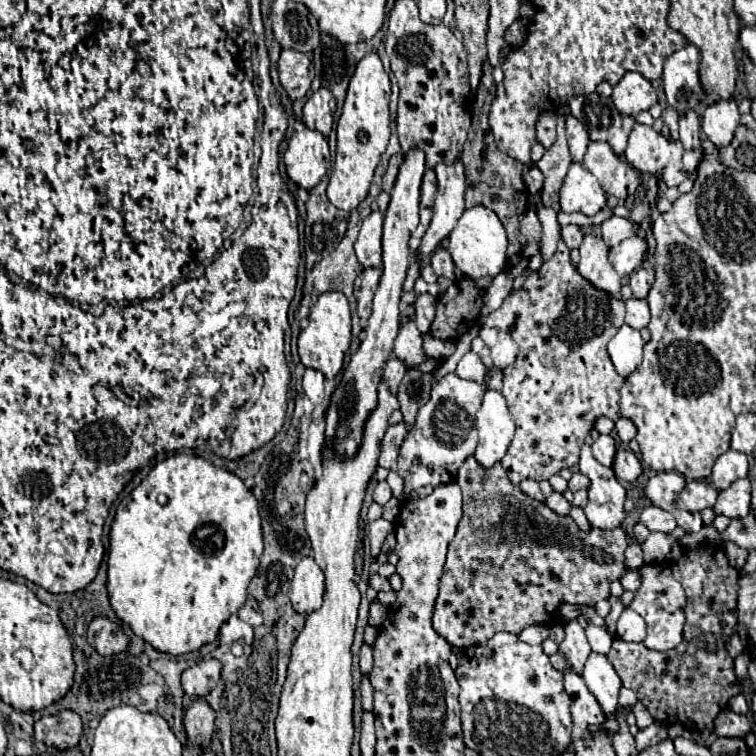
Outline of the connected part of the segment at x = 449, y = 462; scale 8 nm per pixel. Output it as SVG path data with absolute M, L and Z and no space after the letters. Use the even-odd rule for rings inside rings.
M447 374L433 384L429 402L419 408L417 420L407 432L399 450L399 470L403 478L405 500L419 500L429 496L439 484L455 482L459 466L477 448L475 412L483 400L483 386L463 380L457 374Z

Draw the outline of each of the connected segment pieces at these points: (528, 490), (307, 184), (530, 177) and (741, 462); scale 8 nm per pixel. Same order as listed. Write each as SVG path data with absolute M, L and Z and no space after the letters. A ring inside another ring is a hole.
M523 480L523 482L519 484L519 488L521 488L527 496L531 496L531 498L535 498L535 500L545 500L543 494L541 494L541 490L539 490L539 484L537 484L535 480Z
M303 128L289 140L289 148L283 156L287 176L305 190L315 188L331 166L329 144L321 132Z
M531 166L529 172L523 178L525 178L525 184L527 184L527 188L529 188L531 194L535 194L535 192L539 192L543 188L543 174L541 174L539 168Z
M727 450L725 454L721 454L713 466L713 474L711 474L711 482L717 490L725 490L729 488L735 480L745 478L747 476L747 456L743 452L733 452Z

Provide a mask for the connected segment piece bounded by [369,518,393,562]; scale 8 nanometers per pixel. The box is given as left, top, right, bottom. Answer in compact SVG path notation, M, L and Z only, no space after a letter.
M375 520L371 526L369 526L369 538L371 538L371 560L375 562L379 552L381 552L381 544L385 540L385 536L393 530L393 524L389 520Z

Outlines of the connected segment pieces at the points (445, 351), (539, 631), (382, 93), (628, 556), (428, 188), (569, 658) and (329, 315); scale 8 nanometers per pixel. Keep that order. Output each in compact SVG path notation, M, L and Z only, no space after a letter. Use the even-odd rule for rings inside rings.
M431 334L423 336L423 346L425 346L425 352L431 358L437 358L437 360L447 360L455 352L455 342L451 342L451 340L437 340Z
M533 624L533 626L519 632L519 638L527 644L541 644L547 636L549 636L549 628L543 624Z
M371 52L359 60L355 74L351 76L341 118L337 122L337 156L327 186L327 196L335 208L353 210L365 200L369 192L373 170L379 164L379 158L389 142L389 96L389 75L385 74L377 52ZM361 128L367 128L367 132L371 134L369 144L361 144L357 140L357 132Z
M631 544L625 550L625 568L627 570L637 570L639 566L643 566L643 552L639 544Z
M427 168L423 176L423 186L421 186L421 206L433 206L435 194L437 194L437 178L433 168Z
M577 620L565 624L565 640L559 644L559 654L565 658L565 664L575 674L581 674L583 664L591 652L591 646L585 638L585 630Z
M325 292L313 304L309 326L299 334L299 356L307 368L321 370L327 378L335 378L343 368L345 352L351 344L351 310L343 292Z

